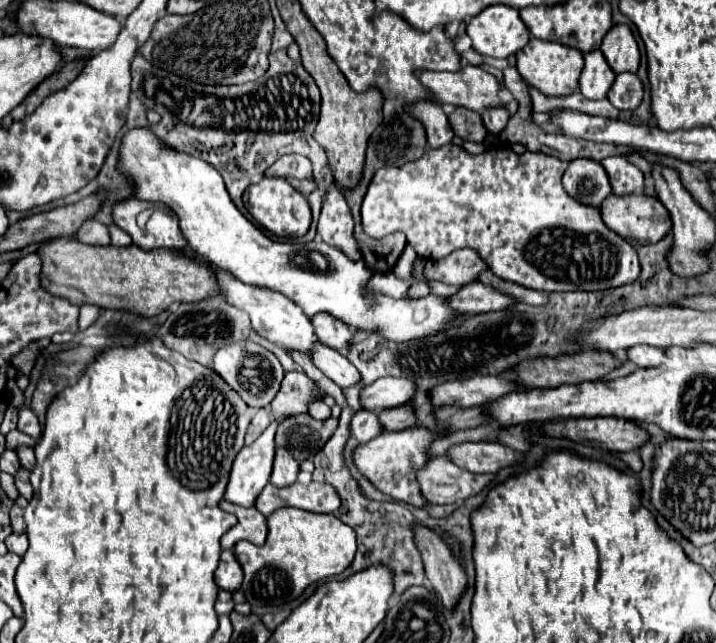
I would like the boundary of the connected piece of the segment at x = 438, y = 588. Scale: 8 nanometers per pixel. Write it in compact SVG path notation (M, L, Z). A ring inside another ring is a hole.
M413 523L413 533L417 539L417 549L421 549L425 575L431 587L441 597L443 605L453 611L467 589L467 575L461 571L461 565L455 561L445 541L441 541L433 529Z

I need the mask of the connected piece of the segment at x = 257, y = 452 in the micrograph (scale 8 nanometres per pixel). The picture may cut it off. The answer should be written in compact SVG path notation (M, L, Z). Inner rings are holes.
M271 421L267 431L259 439L255 439L251 445L245 445L237 453L225 489L227 501L241 507L255 505L257 495L269 483L271 477L271 465L275 457L275 443L273 443L275 429L277 423Z

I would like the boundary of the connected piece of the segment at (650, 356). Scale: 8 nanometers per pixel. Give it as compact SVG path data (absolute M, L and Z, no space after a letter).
M635 345L627 351L629 361L633 361L637 367L657 367L665 361L665 351L657 349L657 347L649 347L649 345Z

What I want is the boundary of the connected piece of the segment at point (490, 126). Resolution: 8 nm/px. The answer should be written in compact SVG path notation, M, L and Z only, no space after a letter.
M505 107L487 109L487 111L481 113L481 117L483 117L483 125L485 125L485 129L487 129L489 133L493 133L493 135L499 135L499 133L505 129L507 121L509 121L509 113L507 113Z

